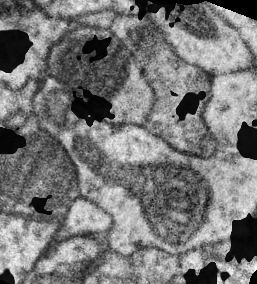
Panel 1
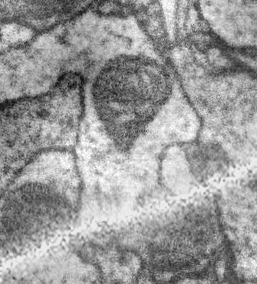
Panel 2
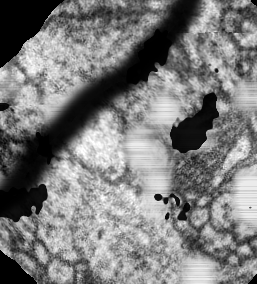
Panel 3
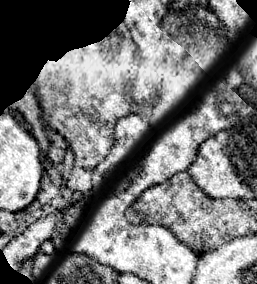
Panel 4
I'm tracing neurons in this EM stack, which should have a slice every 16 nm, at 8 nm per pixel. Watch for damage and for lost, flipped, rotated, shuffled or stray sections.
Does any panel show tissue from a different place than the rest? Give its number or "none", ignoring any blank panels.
3

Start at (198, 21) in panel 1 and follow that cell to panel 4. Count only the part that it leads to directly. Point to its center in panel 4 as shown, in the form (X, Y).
(241, 266)

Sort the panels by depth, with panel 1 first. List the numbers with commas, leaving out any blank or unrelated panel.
1, 4, 2

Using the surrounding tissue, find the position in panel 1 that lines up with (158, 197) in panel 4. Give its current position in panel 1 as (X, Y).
(180, 136)

